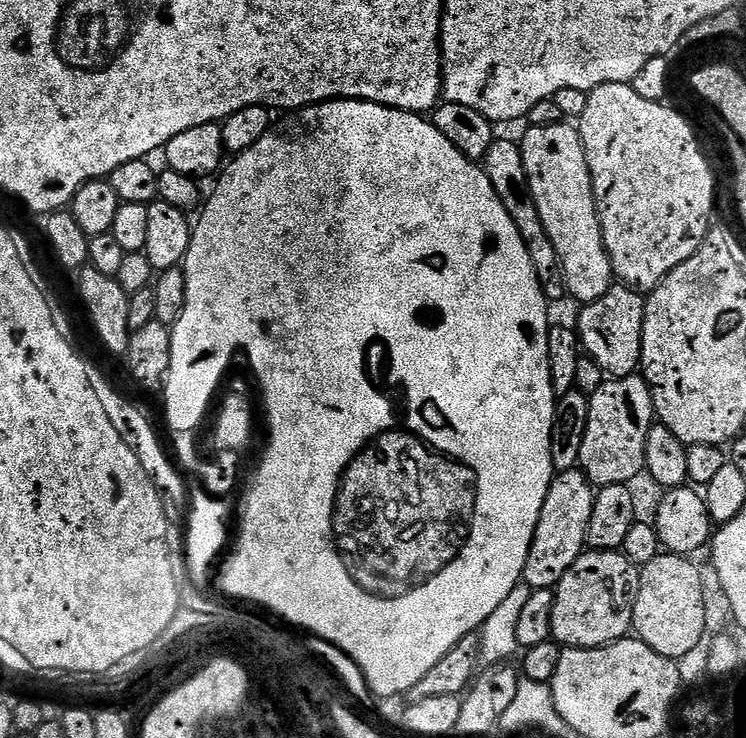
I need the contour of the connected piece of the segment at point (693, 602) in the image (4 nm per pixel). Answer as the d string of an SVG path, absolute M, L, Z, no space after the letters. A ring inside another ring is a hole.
M661 554L654 558L654 562L643 565L639 569L640 574L640 585L636 591L636 601L634 602L634 614L632 615L632 627L634 629L635 635L644 643L646 646L650 646L657 652L659 656L667 656L669 660L679 661L680 656L688 656L696 647L700 644L700 639L705 639L705 626L706 626L706 611L703 610L702 602L702 589L701 589L701 579L698 574L693 561L691 559L685 558L683 555L673 555L673 554Z

